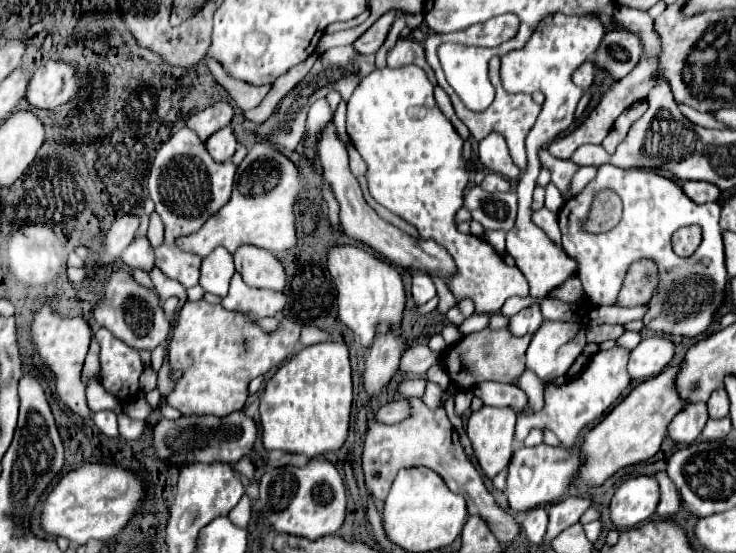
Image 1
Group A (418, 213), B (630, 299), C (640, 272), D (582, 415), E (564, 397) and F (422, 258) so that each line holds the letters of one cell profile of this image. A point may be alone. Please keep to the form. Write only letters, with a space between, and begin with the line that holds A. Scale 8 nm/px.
A
B C
D E
F

